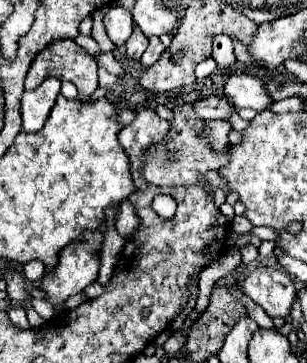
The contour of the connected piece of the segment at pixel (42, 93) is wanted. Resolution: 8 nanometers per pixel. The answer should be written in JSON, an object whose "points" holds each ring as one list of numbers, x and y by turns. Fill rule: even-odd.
{"points":[[48,78,36,90,26,90,22,94,22,130,24,132,42,130,58,94,60,94,58,78]]}

